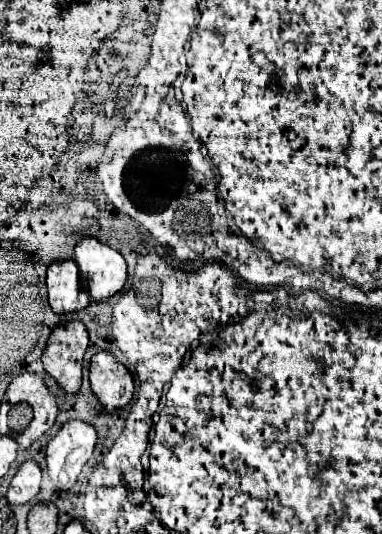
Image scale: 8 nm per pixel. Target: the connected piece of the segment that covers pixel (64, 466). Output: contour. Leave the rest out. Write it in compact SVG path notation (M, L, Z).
M79 418L67 420L47 444L47 470L59 488L71 488L91 458L97 442L95 428Z

